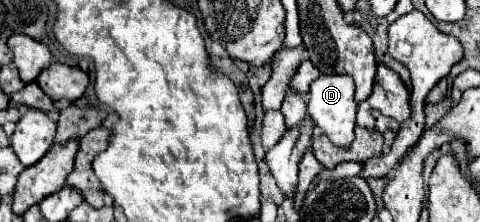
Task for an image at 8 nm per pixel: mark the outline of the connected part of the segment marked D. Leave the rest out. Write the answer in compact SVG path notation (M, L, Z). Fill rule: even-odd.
M320 75L308 91L308 113L314 123L322 129L322 133L334 145L348 145L354 141L356 127L356 101L354 101L354 81L350 75Z

